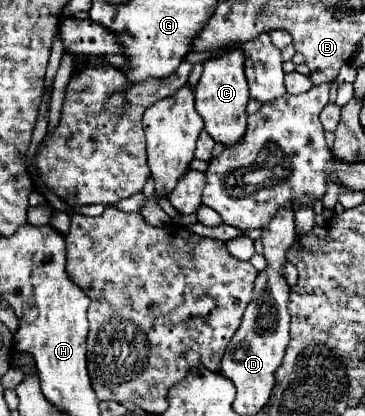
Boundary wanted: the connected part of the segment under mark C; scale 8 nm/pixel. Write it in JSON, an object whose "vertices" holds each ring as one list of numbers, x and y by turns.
{"vertices":[[240,47,224,49,222,55,204,61,202,77,196,85,196,111,204,119,204,129,226,145,234,145,246,131,246,105,248,105,248,81,244,75,244,51]]}

